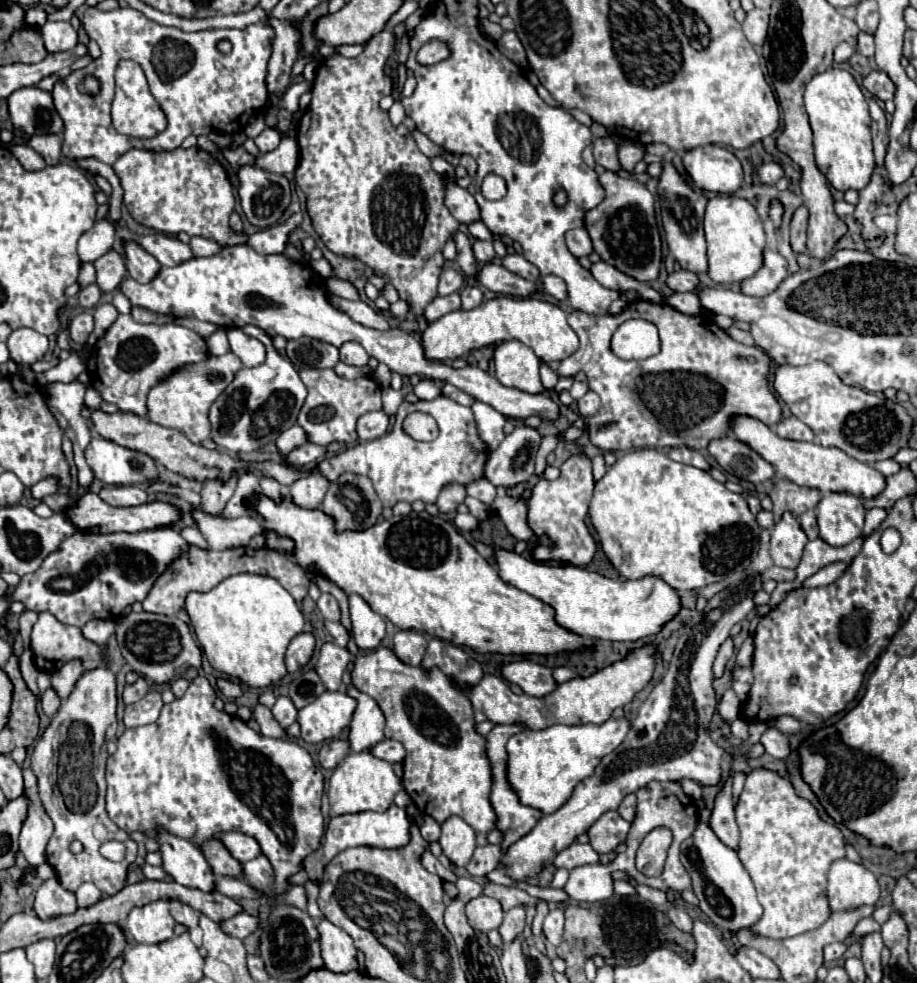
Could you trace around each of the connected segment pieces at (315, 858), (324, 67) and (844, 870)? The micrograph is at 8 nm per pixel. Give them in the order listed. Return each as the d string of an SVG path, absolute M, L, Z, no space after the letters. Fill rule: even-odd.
M391 805L387 811L383 813L375 813L375 811L363 811L363 813L351 813L351 815L335 815L331 817L327 831L325 831L325 845L321 845L313 855L309 855L303 863L309 879L313 881L321 881L323 875L323 867L325 863L329 863L329 859L333 859L337 853L349 849L349 847L357 847L357 845L371 845L371 847L403 847L405 843L409 843L409 825L411 823L421 823L421 817L407 817L405 809L399 809L397 805Z
M383 29L367 41L365 51L359 57L347 59L335 55L319 63L311 89L313 99L299 119L297 143L301 159L295 179L303 193L307 193L307 211L325 247L335 255L355 257L375 269L375 273L387 275L391 285L399 291L399 297L407 301L409 311L423 315L425 307L437 297L439 273L445 261L441 249L459 229L459 221L453 219L443 205L445 191L441 175L431 169L429 157L419 151L411 135L399 135L391 125L387 111L379 109L379 99L391 95L393 89L391 79L385 75L393 45L393 33Z
M849 859L831 863L827 895L833 913L861 905L875 905L879 893L879 883L865 865L853 863Z

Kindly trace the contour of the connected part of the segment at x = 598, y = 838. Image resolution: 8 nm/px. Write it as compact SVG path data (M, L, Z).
M607 811L589 827L589 845L601 855L613 853L617 845L627 839L629 829L631 823L625 821L617 811Z

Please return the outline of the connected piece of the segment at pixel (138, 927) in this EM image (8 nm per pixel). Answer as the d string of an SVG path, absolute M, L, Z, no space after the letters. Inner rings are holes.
M153 901L143 907L135 907L127 921L125 931L137 943L161 943L173 937L175 919L169 913L167 901Z

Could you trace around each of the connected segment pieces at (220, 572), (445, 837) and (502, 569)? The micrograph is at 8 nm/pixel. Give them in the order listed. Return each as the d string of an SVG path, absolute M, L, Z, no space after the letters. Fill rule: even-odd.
M187 545L187 551L179 555L175 561L169 563L165 573L155 581L149 595L143 601L143 609L149 613L161 613L161 615L175 615L185 605L185 595L189 591L209 591L219 581L237 575L237 573L259 573L275 577L301 605L301 601L307 597L309 589L309 577L301 567L297 567L293 561L289 561L285 555L281 555L275 549L251 549L251 547L237 547L237 549L225 549L225 551L213 551L213 549L201 549L197 545Z
M453 815L441 825L441 837L439 843L443 847L443 853L455 867L465 867L477 847L475 831L471 825L467 825L461 817Z
M495 549L493 557L499 565L499 577L507 585L513 585L551 605L555 609L555 621L580 636L607 641L637 641L659 633L663 623L673 619L679 611L677 591L653 575L637 581L615 581L577 565L541 563L507 549Z

